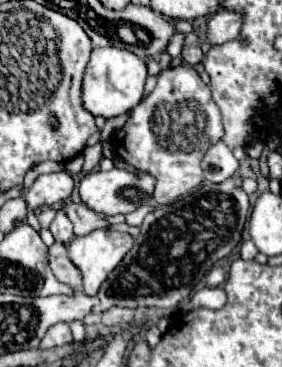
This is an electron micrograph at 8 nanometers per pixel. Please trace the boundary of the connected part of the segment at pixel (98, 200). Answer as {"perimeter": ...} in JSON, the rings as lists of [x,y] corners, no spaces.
{"perimeter":[[[113,168],[109,172],[95,170],[95,172],[89,172],[79,182],[79,196],[91,210],[105,214],[105,216],[115,216],[115,214],[129,214],[137,210],[141,204],[151,204],[153,186],[155,186],[155,178],[145,172],[139,172],[137,176],[121,168]]]}

